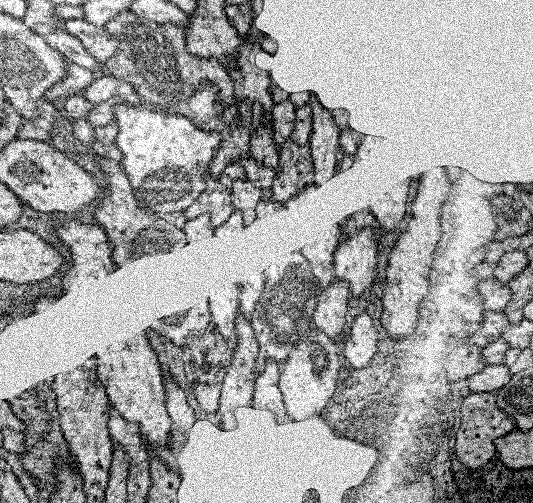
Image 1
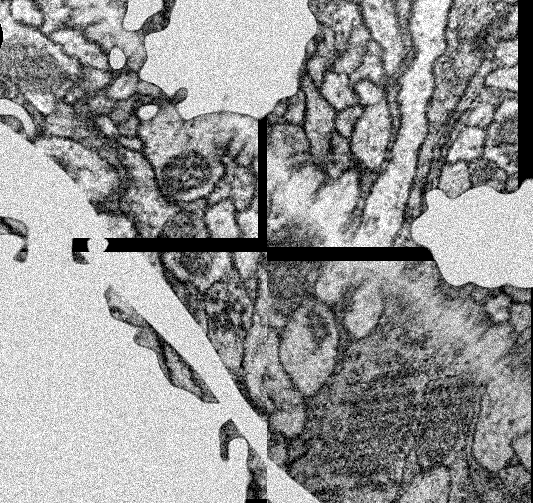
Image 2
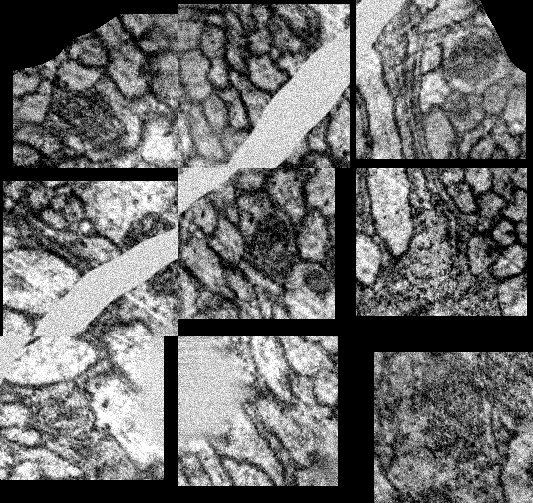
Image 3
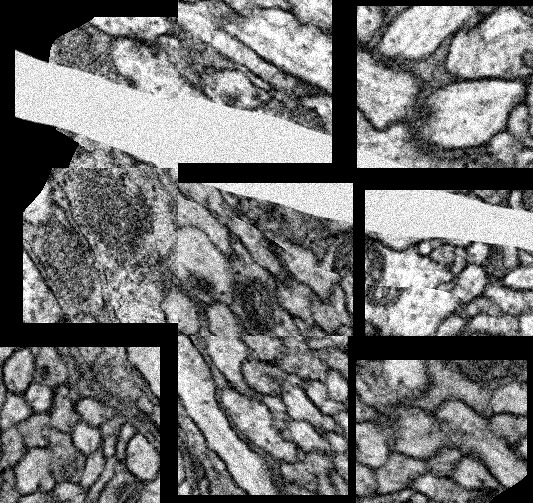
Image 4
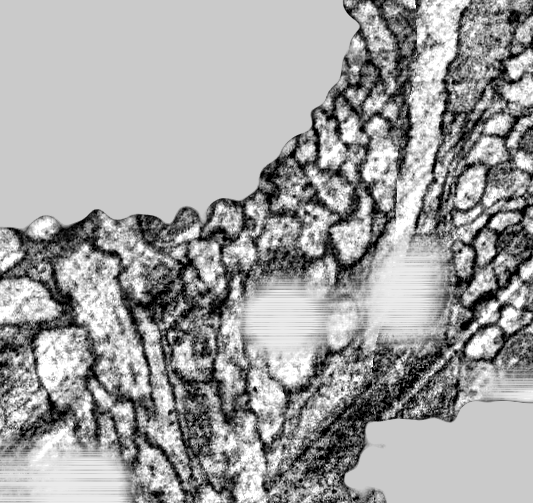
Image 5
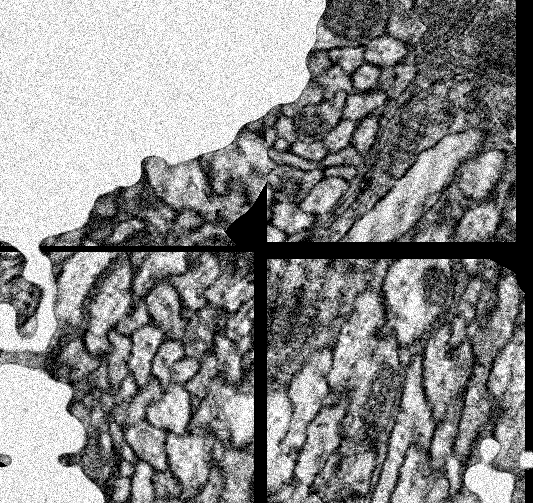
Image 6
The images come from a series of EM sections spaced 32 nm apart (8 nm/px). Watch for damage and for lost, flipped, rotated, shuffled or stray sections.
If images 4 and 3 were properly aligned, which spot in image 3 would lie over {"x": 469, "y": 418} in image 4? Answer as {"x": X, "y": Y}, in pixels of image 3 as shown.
{"x": 118, "y": 71}

